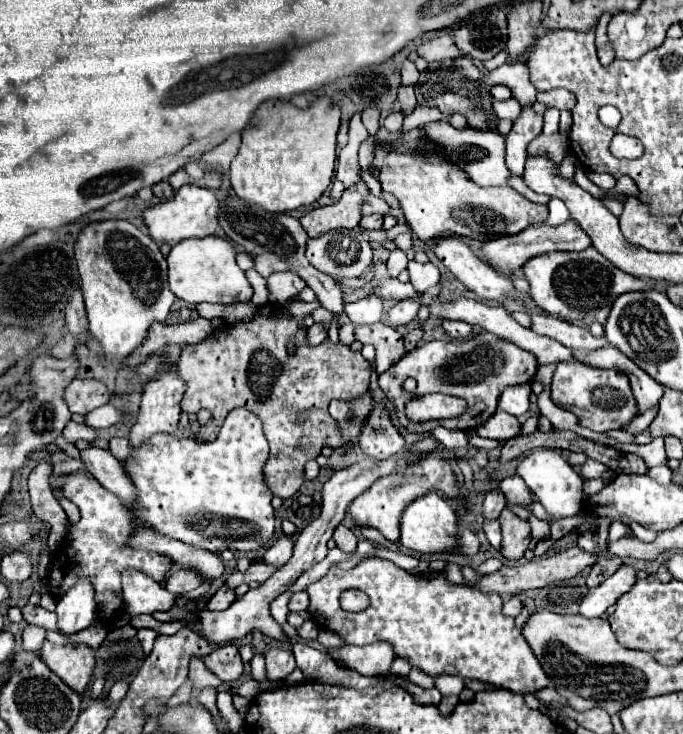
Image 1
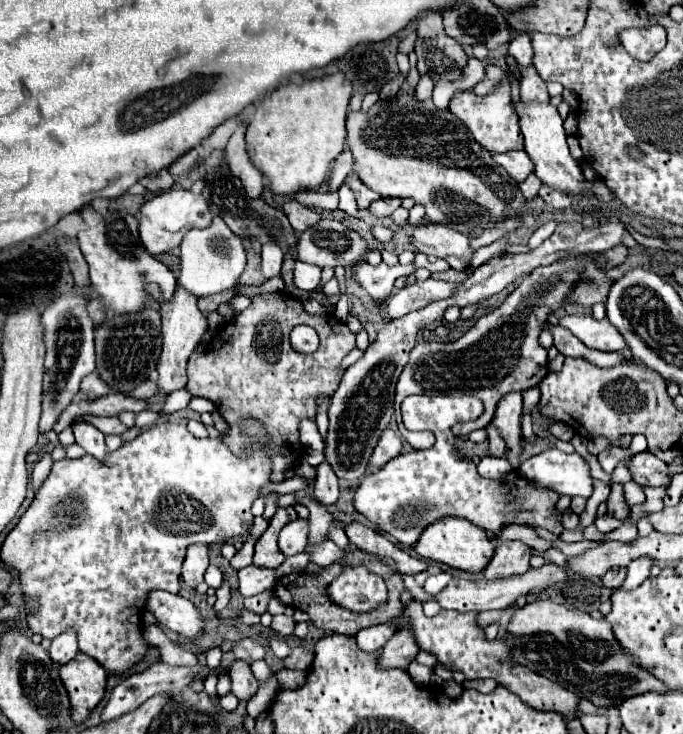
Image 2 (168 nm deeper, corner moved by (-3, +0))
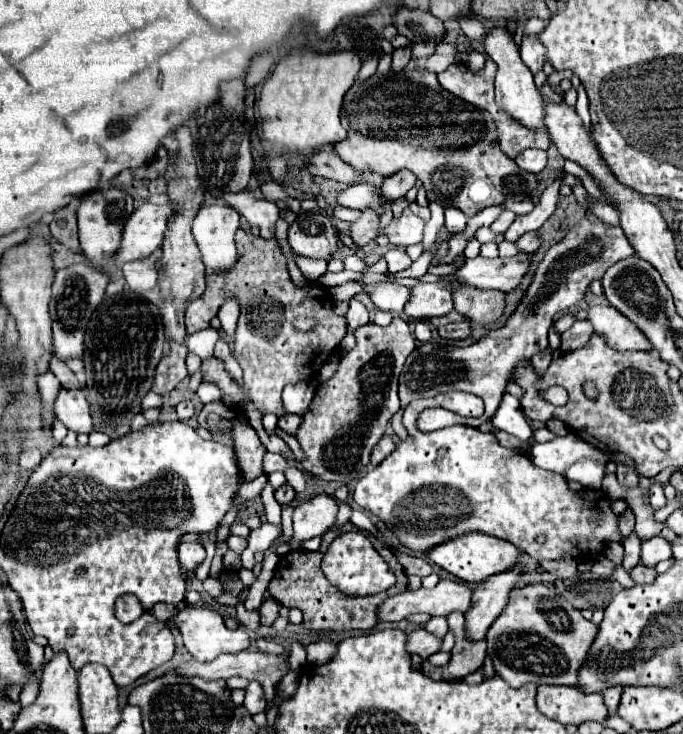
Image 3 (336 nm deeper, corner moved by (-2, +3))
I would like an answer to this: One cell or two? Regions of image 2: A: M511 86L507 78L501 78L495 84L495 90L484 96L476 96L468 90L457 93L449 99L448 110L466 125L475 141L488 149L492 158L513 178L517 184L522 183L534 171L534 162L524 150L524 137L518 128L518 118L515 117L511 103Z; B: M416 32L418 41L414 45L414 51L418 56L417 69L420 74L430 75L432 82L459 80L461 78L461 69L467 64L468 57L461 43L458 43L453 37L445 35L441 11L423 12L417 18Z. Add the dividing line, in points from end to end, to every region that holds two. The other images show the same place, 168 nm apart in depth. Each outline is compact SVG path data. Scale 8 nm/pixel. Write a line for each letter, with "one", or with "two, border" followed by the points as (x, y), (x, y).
A: two, border (523, 150), (515, 149), (513, 151), (492, 154)
B: two, border (443, 32), (428, 39), (418, 36)

